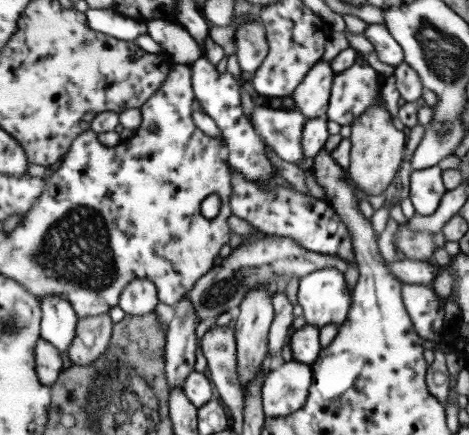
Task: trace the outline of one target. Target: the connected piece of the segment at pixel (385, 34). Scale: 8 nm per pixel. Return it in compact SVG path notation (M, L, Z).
M385 24L367 25L363 35L373 44L375 56L379 61L395 69L404 61L402 47L391 37Z

